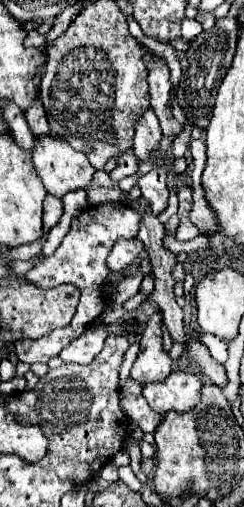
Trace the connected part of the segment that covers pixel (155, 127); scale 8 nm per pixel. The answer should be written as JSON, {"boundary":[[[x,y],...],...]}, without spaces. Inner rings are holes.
{"boundary":[[[153,108],[145,110],[143,116],[139,116],[137,124],[135,124],[135,138],[133,138],[133,152],[139,160],[149,158],[161,140],[161,126],[157,122],[157,116],[153,112]]]}

